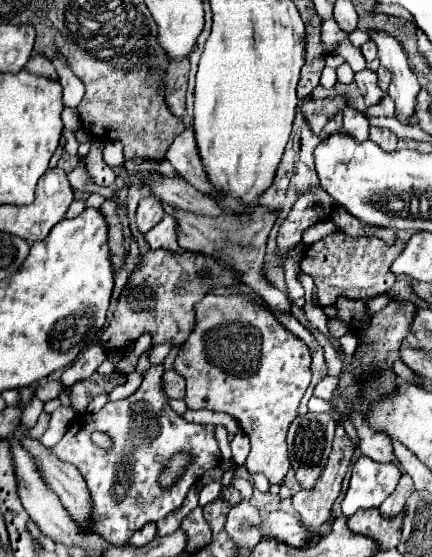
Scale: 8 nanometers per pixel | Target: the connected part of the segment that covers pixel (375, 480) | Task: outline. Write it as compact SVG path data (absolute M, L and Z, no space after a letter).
M360 457L352 467L352 479L348 493L342 501L342 513L354 515L360 507L380 507L380 503L396 489L402 471L394 463L376 463L368 457Z

